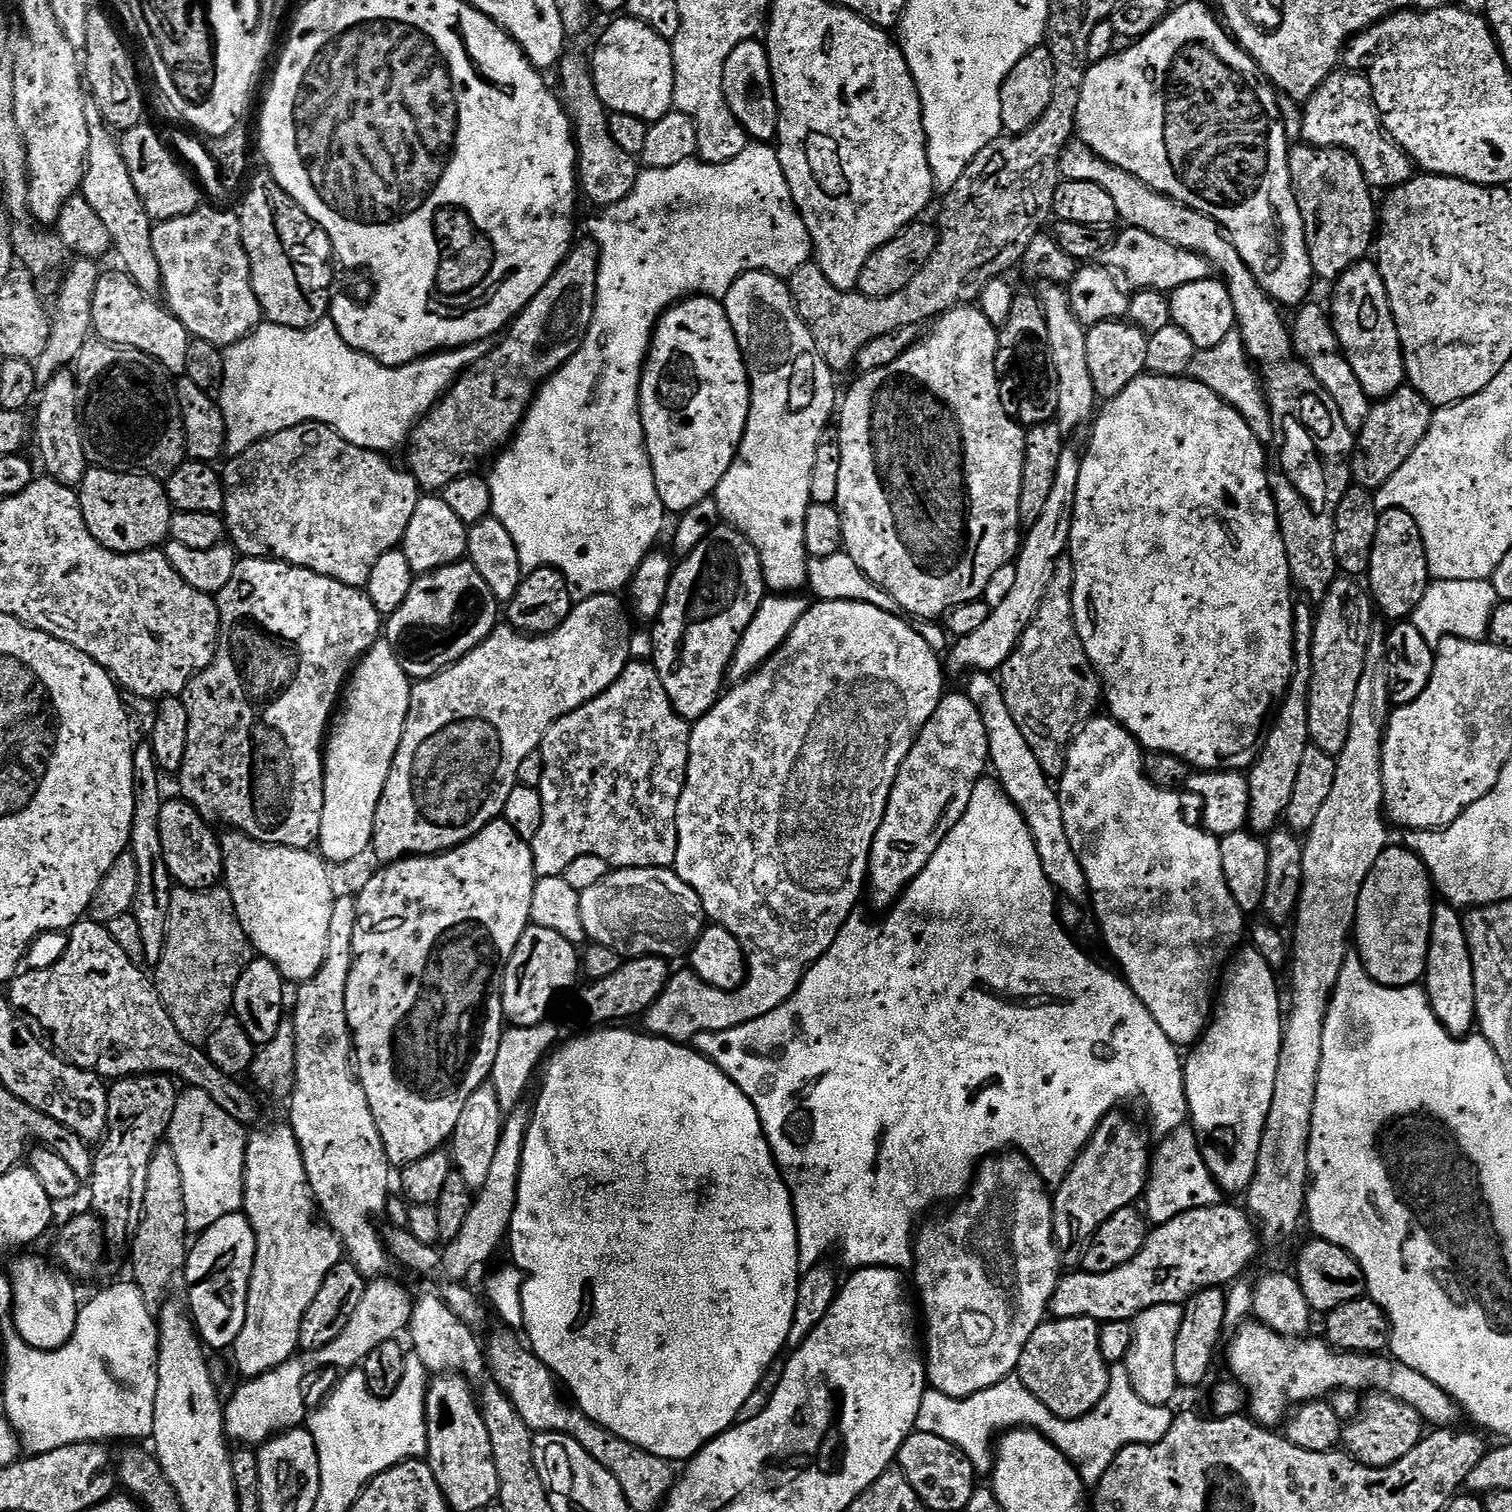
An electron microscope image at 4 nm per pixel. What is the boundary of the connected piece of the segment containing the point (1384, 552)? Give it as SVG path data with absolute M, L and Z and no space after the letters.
M1386 508L1377 515L1376 537L1372 542L1372 553L1368 559L1368 571L1366 573L1367 587L1370 589L1371 599L1375 607L1380 608L1389 616L1389 621L1400 622L1411 617L1416 607L1422 602L1430 583L1428 570L1428 551L1424 548L1424 539L1420 533L1420 527L1416 525L1415 518L1401 508Z

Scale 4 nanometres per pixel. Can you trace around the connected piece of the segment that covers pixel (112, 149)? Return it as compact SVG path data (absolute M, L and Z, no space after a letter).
M92 126L89 130L90 146L84 169L82 195L106 224L111 239L117 245L120 243L128 247L128 260L132 263L131 275L137 281L145 282L151 276L153 279L157 266L152 255L149 233L146 228L144 232L143 228L145 217L142 215L140 195L134 186L132 175L128 172L124 155L120 152L120 144L112 141L113 133L107 127L99 127Z

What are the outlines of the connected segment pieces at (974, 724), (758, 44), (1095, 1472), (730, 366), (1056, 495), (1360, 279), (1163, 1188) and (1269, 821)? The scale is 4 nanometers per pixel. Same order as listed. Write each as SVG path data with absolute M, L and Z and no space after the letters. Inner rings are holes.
M949 691L940 701L919 736L913 739L912 749L901 759L904 761L900 764L900 773L897 776L895 773L891 781L884 821L872 843L870 861L870 885L876 891L876 900L880 904L891 905L899 900L904 889L918 874L922 874L946 834L966 814L976 783L985 775L984 767L989 767L988 731L979 703L963 691L960 692Z
M756 38L744 40L731 52L724 64L724 96L736 120L743 124L753 141L768 142L779 133L780 109L774 97L768 50L763 41ZM754 84L762 90L750 92Z
M1119 1363L1111 1365L1108 1389L1098 1406L1078 1420L1063 1420L1054 1415L1038 1402L1020 1379L1009 1378L961 1400L935 1390L925 1391L916 1419L916 1431L946 1438L946 1442L961 1448L977 1469L987 1469L994 1460L992 1451L997 1434L1009 1430L1035 1430L1076 1465L1085 1485L1095 1486L1116 1463L1116 1456L1123 1448L1130 1444L1157 1444L1166 1438L1173 1415L1171 1407L1159 1408L1150 1406L1150 1402L1142 1402L1130 1382L1127 1367Z
M689 296L667 309L654 332L654 352L668 360L660 380L660 396L668 411L668 440L649 439L646 447L665 509L683 514L698 506L698 502L709 499L735 462L752 409L752 382L733 317L719 299L711 296Z
M1071 446L1065 447L1058 458L1058 474L1054 478L1050 498L1046 498L1046 506L1042 506L1042 514L1027 529L1020 545L1019 553L1014 561L1014 586L1000 604L989 611L986 622L974 630L974 634L966 634L955 641L956 649L952 652L952 664L956 668L976 668L977 673L992 674L1003 669L1020 643L1024 629L1036 619L1036 611L1050 582L1054 578L1056 561L1068 552L1068 539L1072 525L1072 505L1076 502L1076 487L1080 473L1081 457Z
M1357 262L1347 268L1335 281L1336 297L1330 307L1330 319L1335 327L1336 336L1340 340L1340 347L1344 356L1350 362L1362 390L1369 398L1383 398L1392 395L1397 388L1405 383L1404 351L1400 348L1400 335L1390 310L1390 302L1386 294L1386 286L1380 277L1379 267L1375 263Z
M1188 1126L1175 1128L1163 1137L1160 1149L1154 1152L1154 1168L1146 1189L1146 1216L1153 1225L1170 1222L1175 1216L1195 1208L1209 1208L1211 1204L1221 1203L1222 1189L1210 1174L1204 1161L1200 1141L1193 1129Z
M1297 607L1294 612L1294 647L1296 663L1292 670L1292 683L1284 693L1278 705L1278 715L1263 741L1258 752L1258 759L1247 773L1248 793L1248 824L1256 834L1268 834L1281 823L1282 817L1290 806L1290 794L1294 794L1294 782L1298 782L1298 770L1302 766L1302 754L1310 746L1308 735L1308 687L1312 681L1312 630L1314 627L1313 613Z

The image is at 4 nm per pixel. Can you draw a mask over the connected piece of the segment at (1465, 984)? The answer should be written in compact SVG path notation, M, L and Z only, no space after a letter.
M1447 902L1437 903L1432 910L1426 991L1438 1022L1451 1036L1463 1038L1477 1027L1474 966L1468 949L1466 924L1461 913Z

